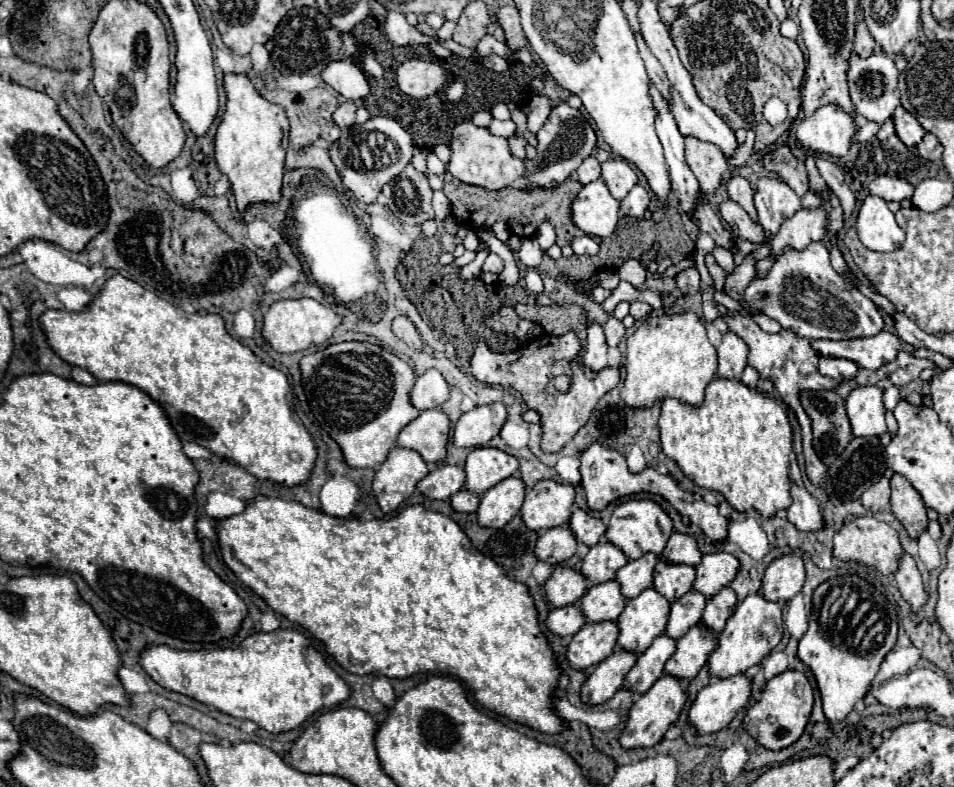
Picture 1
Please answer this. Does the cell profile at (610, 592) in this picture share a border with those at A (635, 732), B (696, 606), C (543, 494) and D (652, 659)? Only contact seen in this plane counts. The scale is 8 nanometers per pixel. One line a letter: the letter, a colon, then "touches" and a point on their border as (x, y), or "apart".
A: apart
B: apart
C: apart
D: apart

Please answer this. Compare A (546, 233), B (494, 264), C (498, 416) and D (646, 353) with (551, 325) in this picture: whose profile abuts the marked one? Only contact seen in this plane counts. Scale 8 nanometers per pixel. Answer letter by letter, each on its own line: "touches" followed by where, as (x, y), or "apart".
A: apart
B: apart
C: apart
D: apart

